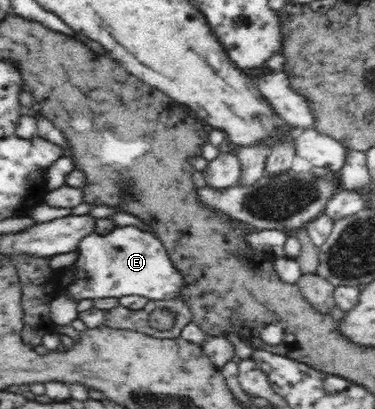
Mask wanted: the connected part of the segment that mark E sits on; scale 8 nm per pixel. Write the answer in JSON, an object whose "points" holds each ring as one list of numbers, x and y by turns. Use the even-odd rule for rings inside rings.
{"points":[[117,226,105,235,98,235,94,230,78,242,76,252,79,257,71,266,72,270,77,270,75,281,65,294,76,302,132,295,144,296,148,300,170,300,179,298,185,284,163,242,154,233,144,232,137,226]]}

